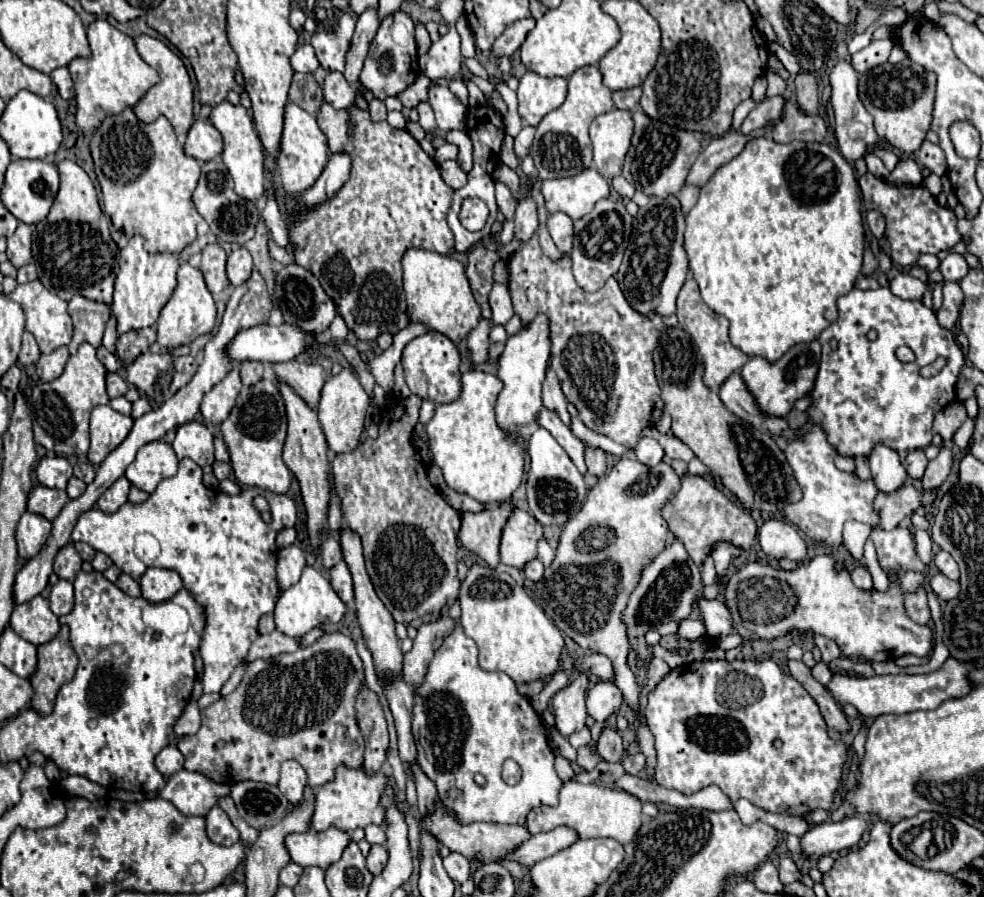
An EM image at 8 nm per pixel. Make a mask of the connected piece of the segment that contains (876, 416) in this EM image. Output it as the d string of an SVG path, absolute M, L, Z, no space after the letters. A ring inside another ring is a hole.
M879 286L877 290L859 290L853 288L845 296L837 300L839 308L839 318L821 332L817 338L823 346L823 356L819 364L819 372L813 384L813 390L807 394L807 398L813 402L807 408L807 416L811 424L819 424L825 434L827 442L835 448L837 454L841 456L869 456L871 448L875 444L887 444L889 448L895 448L897 452L901 450L917 450L925 448L931 444L933 432L933 418L937 410L945 408L955 400L955 384L961 374L961 368L965 366L965 356L961 352L961 346L955 342L953 334L947 328L941 328L937 322L937 316L931 308L927 308L923 302L907 302L891 294L889 288ZM875 328L877 330L877 340L869 340L867 332ZM829 340L837 340L837 350L831 350ZM899 346L909 346L915 352L915 362L903 364L897 360L895 350ZM939 356L947 358L947 364L939 370L939 374L931 378L921 378L919 368L933 364Z

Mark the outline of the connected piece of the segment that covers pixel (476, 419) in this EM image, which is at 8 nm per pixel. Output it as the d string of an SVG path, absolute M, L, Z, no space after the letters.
M469 370L461 376L461 388L463 388L461 396L451 404L439 404L433 420L425 426L435 464L441 468L449 488L465 492L483 504L507 502L523 480L525 462L523 462L523 450L521 450L519 436L509 430L499 428L499 424L495 420L495 402L497 402L499 392L503 390L503 382L495 374Z

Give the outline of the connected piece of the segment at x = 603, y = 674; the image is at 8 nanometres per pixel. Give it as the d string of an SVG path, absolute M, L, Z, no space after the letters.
M585 654L577 660L577 668L587 668L591 674L597 674L601 680L615 680L615 670L611 660L603 654Z

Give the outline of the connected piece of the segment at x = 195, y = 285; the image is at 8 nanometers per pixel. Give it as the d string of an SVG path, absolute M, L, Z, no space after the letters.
M181 264L177 270L177 288L171 294L169 302L163 306L159 320L157 320L157 344L161 348L179 348L183 344L191 344L195 338L209 334L215 326L215 302L211 292L205 286L203 274L199 268L191 264Z

